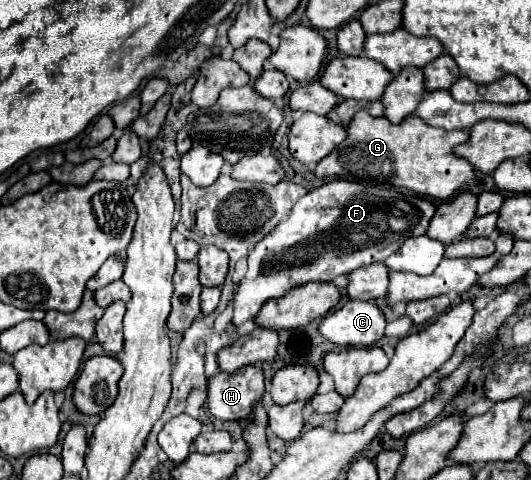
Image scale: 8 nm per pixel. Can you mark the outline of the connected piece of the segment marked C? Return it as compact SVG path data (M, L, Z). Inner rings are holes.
M347 301L321 321L319 331L343 347L367 347L383 339L385 327L385 315L375 301Z

